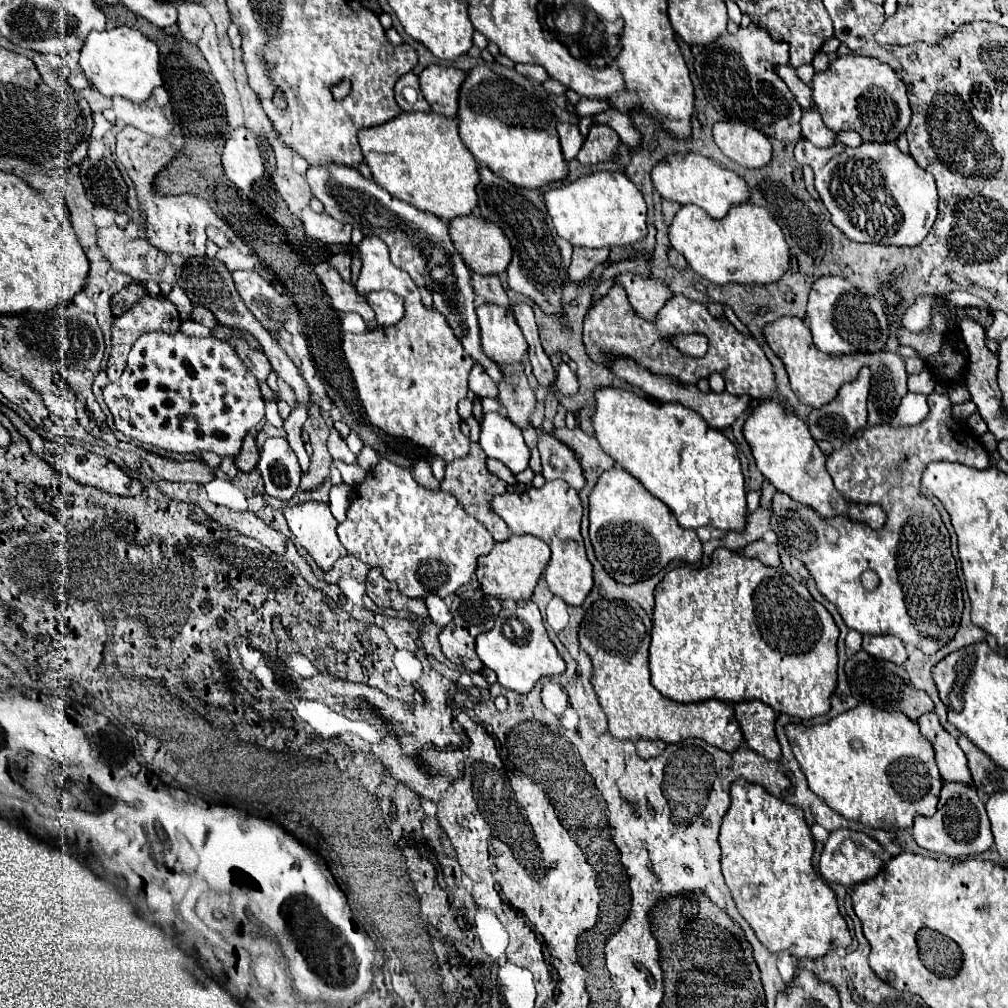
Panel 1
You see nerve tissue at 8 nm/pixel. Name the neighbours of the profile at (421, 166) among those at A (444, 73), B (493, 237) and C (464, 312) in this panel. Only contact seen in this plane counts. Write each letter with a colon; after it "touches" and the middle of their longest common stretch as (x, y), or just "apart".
A: touches (442, 114)
B: touches (461, 215)
C: touches (409, 202)

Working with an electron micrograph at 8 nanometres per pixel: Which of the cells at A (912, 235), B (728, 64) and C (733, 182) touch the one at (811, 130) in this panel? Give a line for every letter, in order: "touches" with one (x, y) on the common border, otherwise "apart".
A: touches (816, 145)
B: touches (800, 124)
C: apart

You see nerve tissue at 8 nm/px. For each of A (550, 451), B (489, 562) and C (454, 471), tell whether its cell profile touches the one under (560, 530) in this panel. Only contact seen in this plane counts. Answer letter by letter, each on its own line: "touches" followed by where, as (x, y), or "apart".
A: touches (564, 481)
B: touches (542, 541)
C: touches (497, 513)

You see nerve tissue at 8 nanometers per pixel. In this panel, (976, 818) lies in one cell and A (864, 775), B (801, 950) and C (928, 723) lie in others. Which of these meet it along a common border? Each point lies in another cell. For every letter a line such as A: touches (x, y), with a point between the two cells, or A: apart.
A: touches (935, 807)
B: apart
C: touches (958, 782)

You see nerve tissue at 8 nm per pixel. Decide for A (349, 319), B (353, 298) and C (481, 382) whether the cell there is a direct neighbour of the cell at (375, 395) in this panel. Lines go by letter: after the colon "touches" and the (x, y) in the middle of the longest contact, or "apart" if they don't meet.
A: touches (356, 332)
B: touches (359, 292)
C: touches (468, 376)

